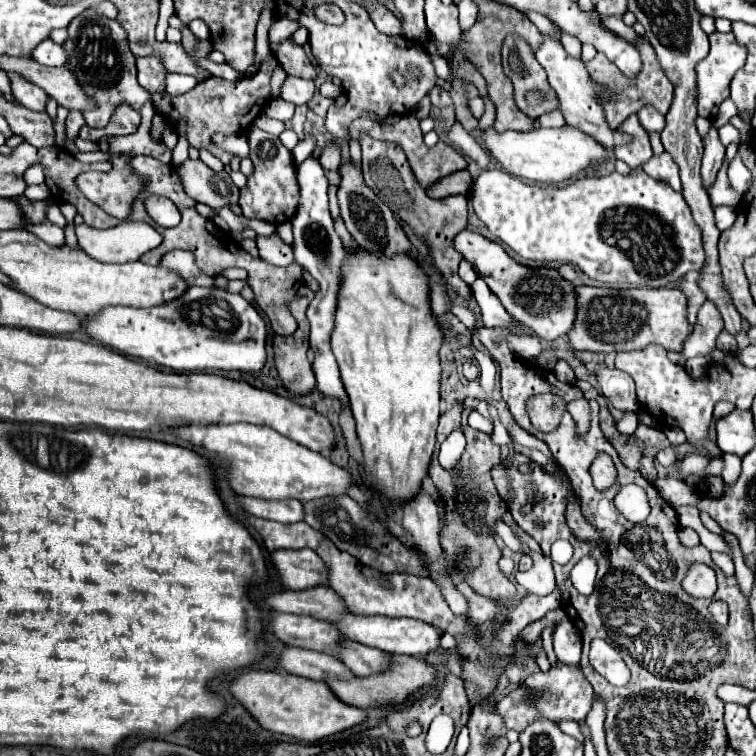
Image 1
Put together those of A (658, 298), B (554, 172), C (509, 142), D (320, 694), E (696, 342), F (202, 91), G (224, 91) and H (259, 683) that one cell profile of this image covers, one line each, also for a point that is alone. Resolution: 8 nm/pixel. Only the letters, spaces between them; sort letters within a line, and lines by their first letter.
A
B C
D H
E
F G

